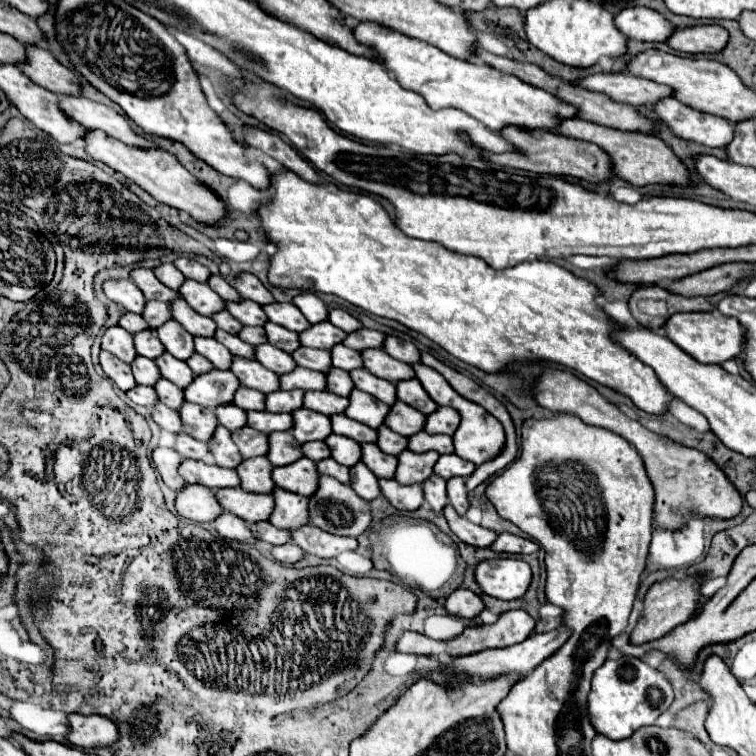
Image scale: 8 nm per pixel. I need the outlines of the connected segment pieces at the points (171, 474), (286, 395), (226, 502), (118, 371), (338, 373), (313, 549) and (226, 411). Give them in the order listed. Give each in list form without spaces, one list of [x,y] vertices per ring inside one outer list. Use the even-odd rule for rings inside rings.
[[[158,447],[154,453],[152,453],[152,461],[156,465],[156,469],[160,471],[164,483],[178,491],[186,485],[186,481],[180,477],[178,473],[178,465],[182,463],[182,455],[178,455],[174,449],[164,449],[164,447]]]
[[[276,391],[266,395],[266,411],[270,413],[292,413],[294,409],[302,407],[302,391]]]
[[[240,487],[218,489],[216,499],[224,507],[224,511],[230,511],[230,513],[242,517],[246,523],[268,521],[270,513],[274,511],[272,495],[256,495],[256,493],[248,493],[244,489],[240,489]]]
[[[102,351],[102,353],[100,353],[100,363],[102,363],[104,373],[106,373],[122,391],[130,391],[130,389],[134,389],[134,385],[138,385],[136,379],[134,379],[134,375],[132,375],[130,365],[126,365],[124,361],[118,361],[118,357],[114,357],[112,353]]]
[[[334,367],[334,369],[330,369],[326,379],[328,379],[328,391],[336,393],[340,397],[348,397],[350,389],[354,389],[354,383],[352,383],[348,371],[342,371],[342,369]]]
[[[306,525],[306,527],[292,531],[292,543],[302,547],[310,555],[318,555],[318,557],[326,557],[326,559],[338,557],[346,549],[358,547],[356,539],[330,535],[330,533],[324,533],[322,529],[318,529],[314,525]]]
[[[220,405],[216,409],[216,415],[218,415],[218,421],[220,425],[224,425],[226,429],[230,431],[236,431],[236,429],[242,429],[246,425],[246,411],[238,409],[236,405]]]

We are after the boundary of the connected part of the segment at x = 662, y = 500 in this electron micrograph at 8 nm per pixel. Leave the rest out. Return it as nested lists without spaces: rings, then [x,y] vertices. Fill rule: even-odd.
[[[554,369],[544,371],[544,375],[534,387],[534,397],[544,409],[550,409],[552,413],[576,415],[586,425],[614,431],[616,435],[624,437],[630,445],[634,445],[634,449],[642,455],[648,477],[656,489],[656,503],[654,503],[654,527],[656,529],[678,531],[686,527],[686,523],[694,515],[702,519],[706,517],[708,519],[732,519],[742,511],[744,497],[738,493],[738,489],[732,485],[726,473],[720,467],[716,467],[716,463],[710,457],[706,457],[698,449],[690,449],[686,445],[680,445],[672,439],[666,439],[642,427],[638,421],[624,415],[616,405],[606,401],[592,385],[578,379],[576,375],[568,371],[554,371]]]

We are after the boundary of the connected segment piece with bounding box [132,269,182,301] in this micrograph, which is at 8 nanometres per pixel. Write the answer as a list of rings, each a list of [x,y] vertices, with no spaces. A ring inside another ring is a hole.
[[[134,269],[132,271],[132,281],[138,285],[138,289],[144,293],[144,297],[150,301],[150,299],[156,299],[156,301],[174,301],[178,297],[182,297],[180,293],[168,289],[166,285],[162,285],[154,271],[150,269]]]

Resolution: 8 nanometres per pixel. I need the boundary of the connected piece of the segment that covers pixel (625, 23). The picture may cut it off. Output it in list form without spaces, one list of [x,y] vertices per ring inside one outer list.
[[[646,7],[624,9],[616,15],[614,23],[626,37],[650,43],[666,43],[676,31],[676,27],[670,25],[670,21],[666,21],[666,17]]]

